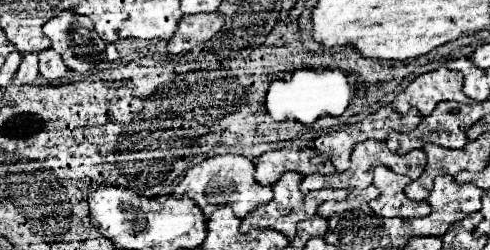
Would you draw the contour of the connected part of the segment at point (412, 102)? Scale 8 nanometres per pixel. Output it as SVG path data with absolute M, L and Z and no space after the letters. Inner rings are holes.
M441 66L439 70L425 72L417 76L399 96L393 100L393 108L397 112L409 112L409 108L417 108L423 116L431 114L437 102L455 100L455 102L471 102L461 90L461 72L449 70Z

